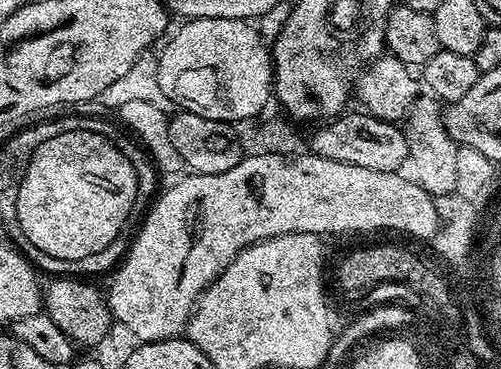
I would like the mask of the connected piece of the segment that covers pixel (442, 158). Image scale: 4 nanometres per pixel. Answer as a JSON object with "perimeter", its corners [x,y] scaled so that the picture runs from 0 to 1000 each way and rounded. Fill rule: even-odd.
{"perimeter":[[[862,260],[832,263],[804,322],[804,350],[816,404],[814,447],[824,450],[824,491],[834,493],[854,526],[864,528],[866,539],[902,528],[912,512],[914,491],[914,393],[888,344],[882,279]]]}

